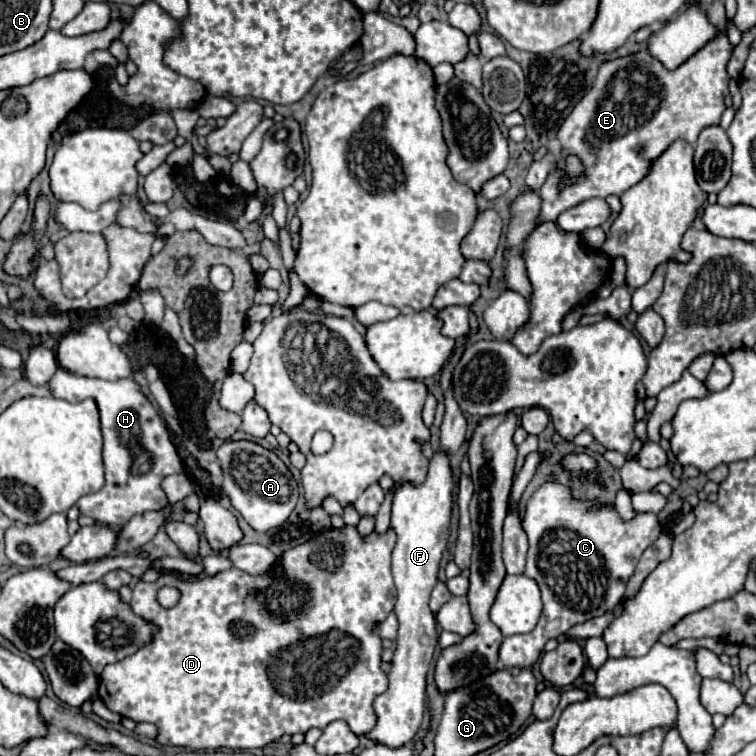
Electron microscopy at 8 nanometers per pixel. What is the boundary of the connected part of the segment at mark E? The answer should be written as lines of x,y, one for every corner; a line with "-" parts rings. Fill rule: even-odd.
722,34
722,38
714,38
710,46
698,50
698,54
694,54
690,62
678,66
678,70
662,70
662,66
646,54
646,50
600,64
594,90
578,102
574,114
566,118
558,132
562,150
582,154
590,174
586,174
586,182
570,186
570,190
562,190
562,194
558,194
558,190
554,190
558,174
552,170
538,192
542,204
536,226
554,222
562,210
568,210
588,198
606,198
610,194
620,196
648,174
652,160
674,140
682,138
694,144
702,128
718,124
726,110
724,96
728,94
730,80
726,64
730,56
732,46
726,34

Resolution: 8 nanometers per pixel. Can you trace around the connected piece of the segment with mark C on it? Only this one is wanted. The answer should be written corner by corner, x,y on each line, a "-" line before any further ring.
544,482
536,488
536,492
530,496
526,504
526,514
522,518
522,530
526,532
528,542
530,542
524,574
536,580
542,592
544,610
538,620
538,626
530,634
518,634
518,636
504,638
500,646
500,660
504,668
530,668
540,658
544,644
550,638
560,638
572,626
592,620
596,616
604,616
606,612
614,610
626,594
626,584
630,576
634,574
634,568
636,568
636,562
642,550
646,550
650,544
656,542
656,538
662,532
662,526
654,512
636,512
632,520
622,520
614,506
600,504
596,500
574,498
572,488
558,484
558,482

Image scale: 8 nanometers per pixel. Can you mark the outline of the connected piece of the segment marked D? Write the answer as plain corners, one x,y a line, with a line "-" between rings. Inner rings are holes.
344,526
344,528
332,528
326,532
316,534
308,542
294,546
286,552
282,552
276,560
276,566
270,568
266,574
248,576
246,572
238,568
228,568
216,576
206,576
204,580
195,583
185,582
171,576
161,576
155,582
139,581
132,590
132,602
130,608
136,616
144,618
146,622
152,622
158,626
158,632
152,636
150,642
146,642
138,652
132,656
126,656
124,660
106,666
106,670
100,676
98,696
110,708
112,712
132,718
134,722
150,722
158,728
158,744
164,746
180,746
180,748
192,748
192,750
216,750
216,748
230,748
230,750
254,750
264,748
266,744
278,740
284,734
304,734
310,728
326,728
334,720
344,720
354,734
364,734
374,726
374,710
372,702
378,694
382,694
388,688
388,678
382,670
382,638
378,634
378,624
394,610
396,602
396,588
392,584
390,574
390,554
396,546
396,534
392,528
388,528
386,534
368,534
362,538
358,534
356,526
-
163,586
173,586
182,592
182,602
174,608
162,608
156,602
156,592

